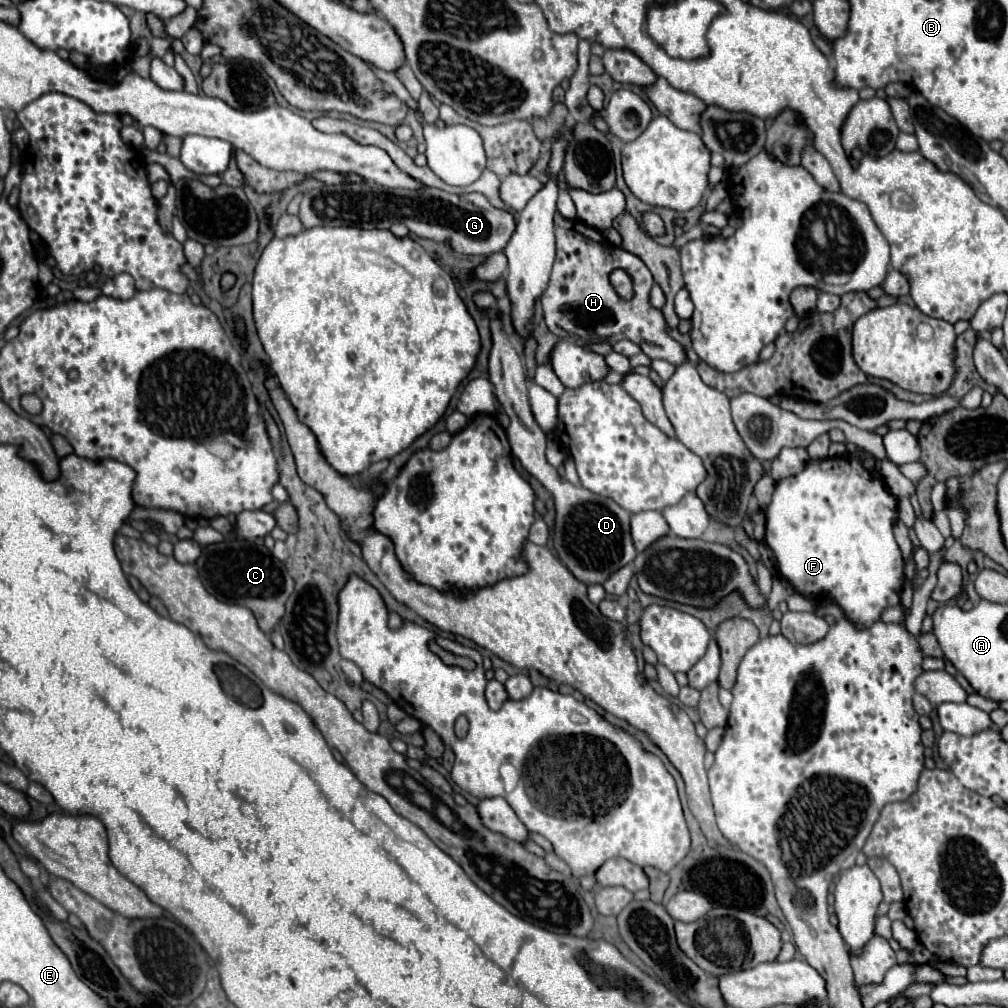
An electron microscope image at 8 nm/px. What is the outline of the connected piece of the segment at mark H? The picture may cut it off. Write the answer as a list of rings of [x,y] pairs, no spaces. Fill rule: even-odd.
[[[558,211],[554,216],[554,225],[556,257],[550,275],[550,291],[540,297],[548,329],[560,339],[568,339],[568,335],[578,337],[584,345],[600,341],[614,345],[614,341],[626,337],[634,341],[650,359],[664,359],[674,365],[684,363],[686,355],[682,345],[666,333],[666,319],[662,311],[656,311],[656,307],[650,305],[648,295],[654,279],[644,261],[622,247],[610,245],[610,241],[606,241],[594,227],[588,227],[578,219],[564,219]],[[616,267],[630,271],[634,279],[634,297],[630,301],[622,301],[608,281],[608,273]]]

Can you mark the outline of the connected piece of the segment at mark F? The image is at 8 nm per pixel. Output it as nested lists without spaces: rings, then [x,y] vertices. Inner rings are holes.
[[[850,455],[848,457],[834,457],[834,459],[820,459],[820,461],[810,461],[800,473],[792,475],[792,477],[786,477],[782,481],[776,483],[776,489],[774,489],[774,495],[772,495],[772,501],[766,509],[766,545],[774,551],[776,555],[776,561],[778,561],[778,575],[782,579],[786,579],[788,583],[792,583],[792,587],[804,595],[806,599],[830,599],[834,601],[836,605],[840,605],[846,613],[846,617],[856,623],[856,625],[862,625],[862,627],[870,627],[874,621],[880,619],[880,613],[886,609],[886,607],[892,607],[892,605],[898,605],[900,603],[900,591],[902,591],[902,585],[904,585],[904,561],[902,561],[902,555],[900,555],[900,549],[894,541],[894,535],[892,535],[892,525],[894,521],[898,519],[898,509],[896,509],[896,499],[886,491],[882,479],[872,473],[872,471],[866,471],[860,463],[860,459],[856,455]]]

